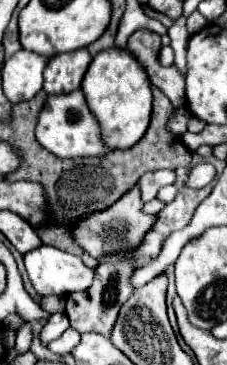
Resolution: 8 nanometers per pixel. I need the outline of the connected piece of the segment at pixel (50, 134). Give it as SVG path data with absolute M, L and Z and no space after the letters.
M82 90L48 96L44 102L44 108L40 110L34 134L40 146L44 146L48 152L60 158L90 158L90 156L96 158L96 156L106 156L108 152L112 152L102 140L100 124L96 116L90 112Z

